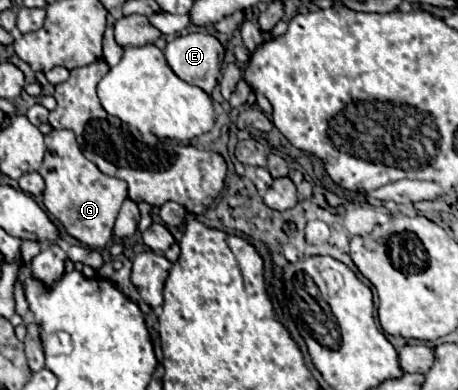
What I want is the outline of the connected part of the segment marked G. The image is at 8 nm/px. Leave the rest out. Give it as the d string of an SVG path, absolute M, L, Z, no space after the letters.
M52 129L46 135L46 155L40 167L40 175L46 181L44 189L44 207L46 211L58 219L64 231L78 239L82 245L104 249L112 243L112 227L116 223L116 215L128 197L128 187L122 179L104 175L90 159L80 151L76 137L70 129Z

